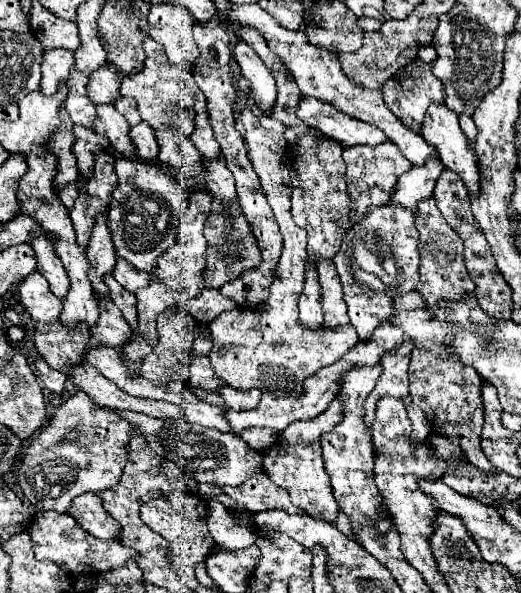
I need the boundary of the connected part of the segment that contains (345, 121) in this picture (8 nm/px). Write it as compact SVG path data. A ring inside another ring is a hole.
M305 97L297 109L297 115L301 121L339 141L343 147L353 147L359 143L379 145L387 141L387 135L383 135L383 131L379 131L375 125L351 119L349 115L339 113L335 107L315 97Z

